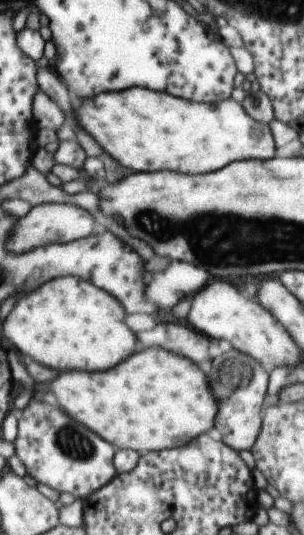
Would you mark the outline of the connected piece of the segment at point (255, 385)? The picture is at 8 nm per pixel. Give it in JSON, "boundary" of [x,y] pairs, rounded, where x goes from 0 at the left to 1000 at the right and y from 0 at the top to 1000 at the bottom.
{"boundary":[[[757,654],[737,660],[737,671],[724,664],[724,667],[711,667],[697,675],[697,690],[678,701],[678,708],[691,708],[684,712],[688,735],[714,746],[714,774],[701,783],[701,796],[727,809],[727,822],[763,837],[766,843],[819,845],[859,806],[862,763],[868,761],[868,746],[882,731],[878,710],[885,701],[872,697],[855,680],[836,671],[789,656]]]}

